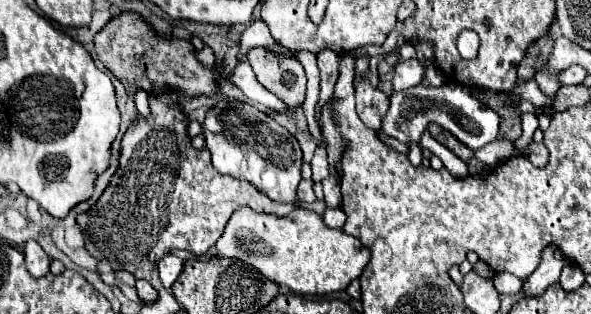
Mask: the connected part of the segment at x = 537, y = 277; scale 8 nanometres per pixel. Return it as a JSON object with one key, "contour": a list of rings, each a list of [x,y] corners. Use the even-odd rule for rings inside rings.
{"contour":[[[550,244],[548,248],[544,248],[540,266],[524,282],[524,294],[528,294],[528,296],[544,294],[544,290],[548,286],[558,282],[560,272],[566,262],[568,262],[568,258],[560,252],[560,248],[556,248],[556,244]]]}

